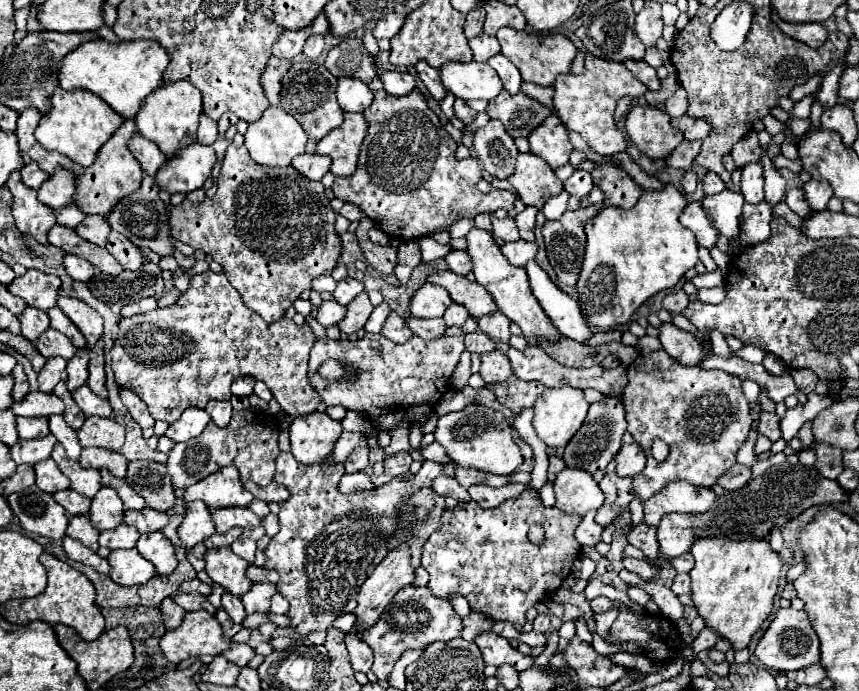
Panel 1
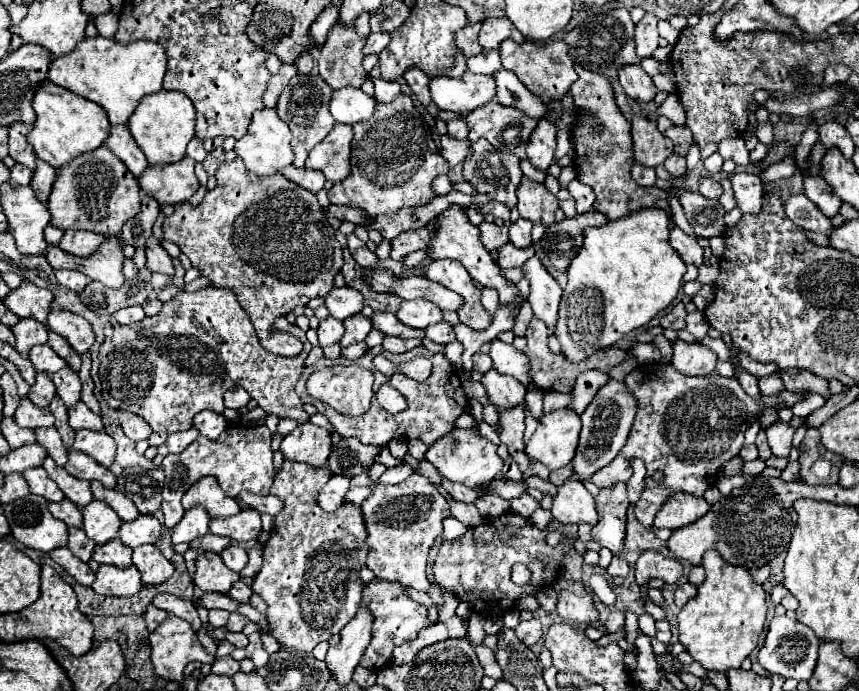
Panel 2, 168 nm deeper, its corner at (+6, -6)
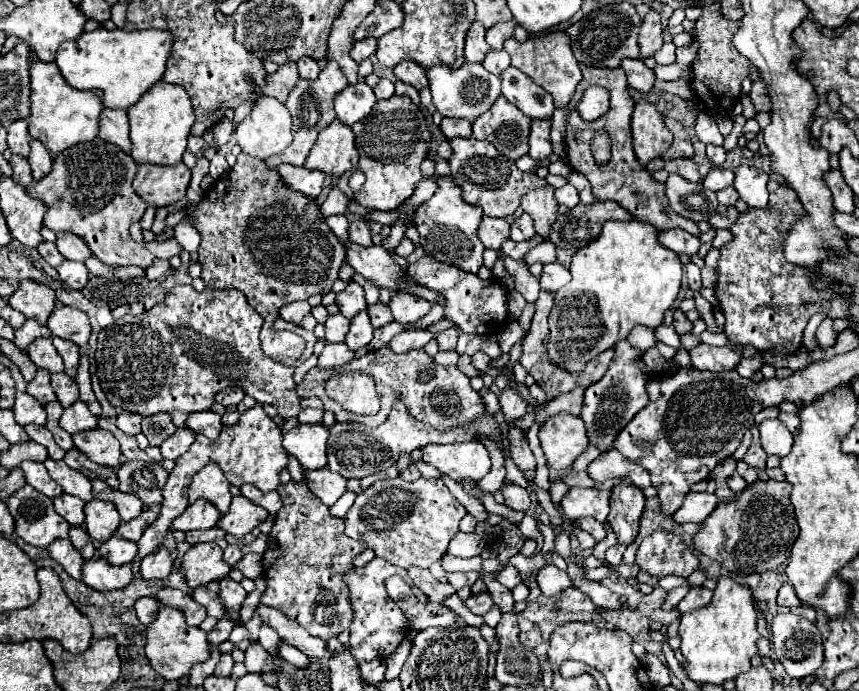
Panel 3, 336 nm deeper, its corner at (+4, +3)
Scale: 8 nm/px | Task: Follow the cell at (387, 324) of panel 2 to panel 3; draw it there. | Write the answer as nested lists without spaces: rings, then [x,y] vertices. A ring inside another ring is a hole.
[[[376,302],[376,304],[368,306],[368,316],[370,316],[370,324],[372,324],[374,328],[382,328],[382,326],[386,326],[388,322],[392,322],[392,314],[390,314],[388,306],[382,304],[382,302]]]

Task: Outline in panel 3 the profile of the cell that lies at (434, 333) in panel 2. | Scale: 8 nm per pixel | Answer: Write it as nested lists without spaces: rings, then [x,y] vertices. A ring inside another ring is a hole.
[[[448,328],[436,334],[436,342],[440,350],[456,350],[456,342],[458,342],[458,330]]]

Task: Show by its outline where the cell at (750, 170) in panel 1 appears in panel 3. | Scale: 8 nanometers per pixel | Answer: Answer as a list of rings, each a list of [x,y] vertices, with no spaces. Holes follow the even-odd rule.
[[[740,166],[736,170],[734,188],[750,208],[764,208],[768,204],[768,174],[754,166]]]

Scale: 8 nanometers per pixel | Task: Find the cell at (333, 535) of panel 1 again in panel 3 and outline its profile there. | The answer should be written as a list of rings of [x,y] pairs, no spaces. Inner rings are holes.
[[[288,482],[278,486],[278,494],[282,498],[282,510],[276,514],[268,550],[264,552],[264,574],[268,582],[268,590],[262,596],[262,604],[280,610],[286,618],[298,622],[312,636],[322,638],[324,642],[344,632],[352,622],[352,606],[348,602],[348,586],[344,586],[340,574],[346,568],[352,568],[352,560],[364,550],[364,542],[356,542],[344,534],[344,520],[332,518],[328,506],[324,506],[306,486],[306,482]]]

